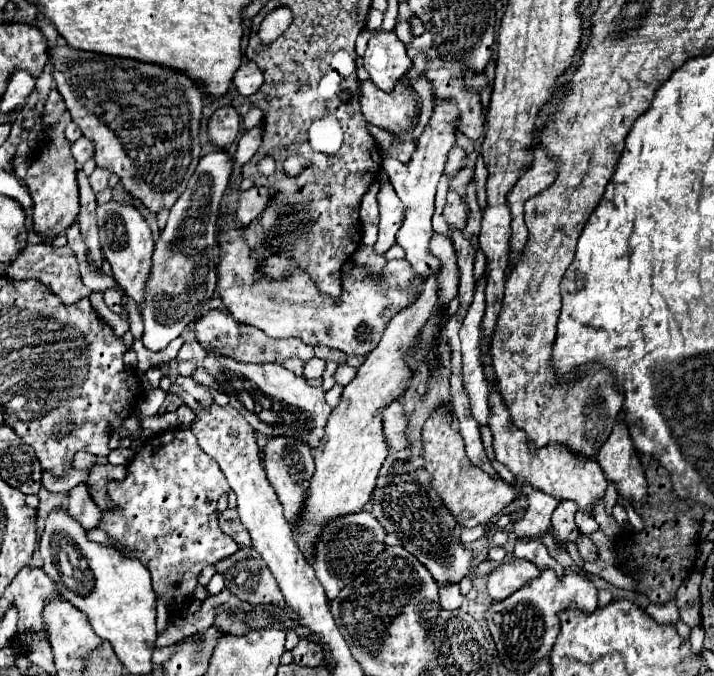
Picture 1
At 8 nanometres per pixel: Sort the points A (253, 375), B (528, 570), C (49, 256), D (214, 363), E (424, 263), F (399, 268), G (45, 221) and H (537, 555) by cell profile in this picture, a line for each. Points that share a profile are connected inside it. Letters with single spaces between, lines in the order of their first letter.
A D
B
C
E
F
G
H

